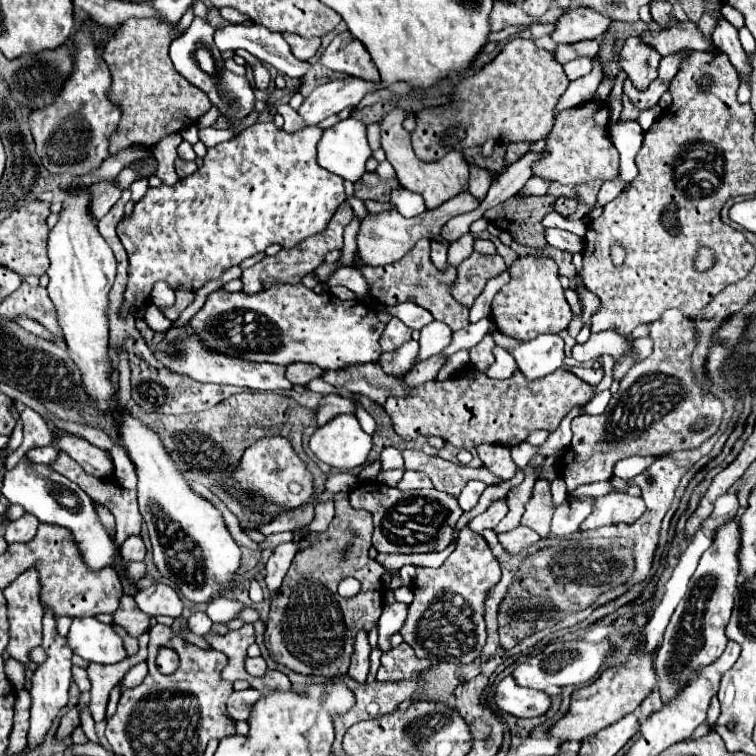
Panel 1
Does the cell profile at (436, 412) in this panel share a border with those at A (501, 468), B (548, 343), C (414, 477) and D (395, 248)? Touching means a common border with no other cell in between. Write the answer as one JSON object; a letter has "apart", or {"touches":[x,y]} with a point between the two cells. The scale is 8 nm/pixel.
{"A":{"touches":[494,444]},"B":{"touches":[537,378]},"C":"apart","D":"apart"}

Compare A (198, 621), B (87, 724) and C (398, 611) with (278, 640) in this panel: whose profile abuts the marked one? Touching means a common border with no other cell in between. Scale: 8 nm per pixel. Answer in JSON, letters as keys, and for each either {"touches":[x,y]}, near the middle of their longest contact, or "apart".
{"A":"apart","B":"apart","C":{"touches":[380,615]}}

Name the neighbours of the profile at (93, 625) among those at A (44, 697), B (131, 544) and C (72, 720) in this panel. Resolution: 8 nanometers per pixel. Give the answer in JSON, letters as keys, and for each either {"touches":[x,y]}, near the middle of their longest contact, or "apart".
{"A":{"touches":[68,645]},"B":"apart","C":"apart"}

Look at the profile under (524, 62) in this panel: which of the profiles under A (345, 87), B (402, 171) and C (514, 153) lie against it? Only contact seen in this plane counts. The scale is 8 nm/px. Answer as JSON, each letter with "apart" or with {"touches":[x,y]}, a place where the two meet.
{"A":"apart","B":{"touches":[425,160]},"C":{"touches":[522,141]}}

